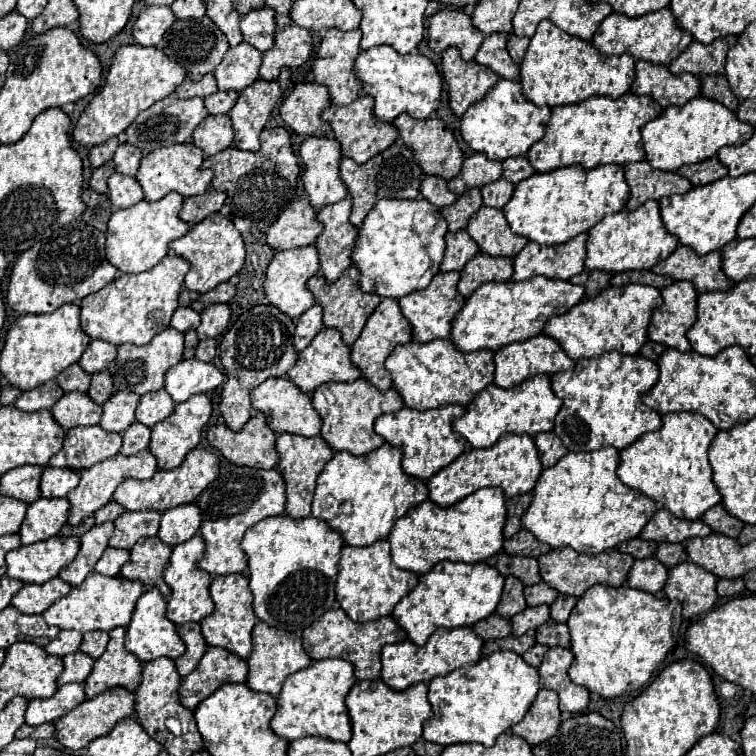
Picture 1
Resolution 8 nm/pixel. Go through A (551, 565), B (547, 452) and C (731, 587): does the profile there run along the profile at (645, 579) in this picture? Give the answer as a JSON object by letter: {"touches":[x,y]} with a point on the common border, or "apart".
{"A":{"touches":[628,572]},"B":"apart","C":"apart"}

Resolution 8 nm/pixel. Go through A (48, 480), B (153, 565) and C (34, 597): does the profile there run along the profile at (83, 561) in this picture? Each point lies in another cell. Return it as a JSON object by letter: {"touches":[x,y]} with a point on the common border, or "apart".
{"A":"apart","B":"apart","C":{"touches":[64,580]}}

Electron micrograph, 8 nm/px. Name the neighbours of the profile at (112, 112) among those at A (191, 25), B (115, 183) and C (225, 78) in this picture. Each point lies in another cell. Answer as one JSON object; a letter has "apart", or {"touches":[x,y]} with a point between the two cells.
{"A":{"touches":[173,60]},"B":"apart","C":"apart"}

